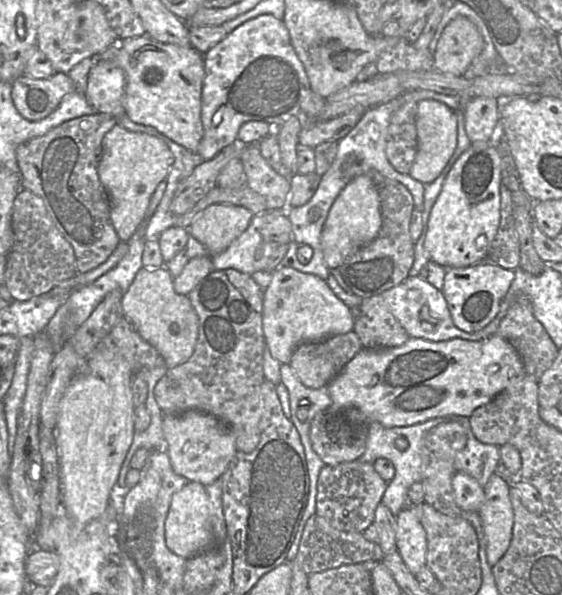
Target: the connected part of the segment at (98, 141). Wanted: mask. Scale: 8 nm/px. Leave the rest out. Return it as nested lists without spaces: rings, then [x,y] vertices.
[[[104,113],[82,116],[64,122],[16,149],[21,189],[27,189],[43,200],[54,225],[73,248],[77,273],[88,272],[104,263],[121,242],[111,222],[108,195],[98,175],[104,136],[116,123],[118,119]]]

